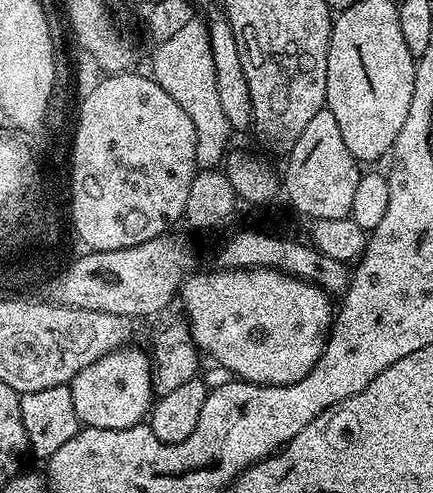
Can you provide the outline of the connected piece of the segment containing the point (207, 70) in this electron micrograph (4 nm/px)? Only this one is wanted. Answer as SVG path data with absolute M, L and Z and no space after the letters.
M193 17L181 30L153 49L155 51L152 55L151 78L182 106L194 125L197 168L219 168L229 150L228 141L232 137L232 130L219 102L218 85L215 84L214 53L210 46L207 22Z

